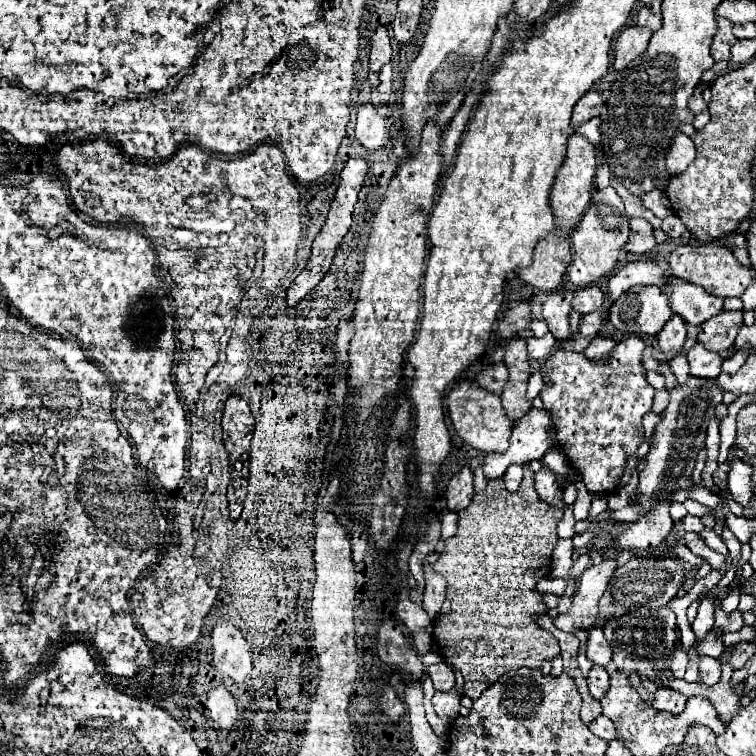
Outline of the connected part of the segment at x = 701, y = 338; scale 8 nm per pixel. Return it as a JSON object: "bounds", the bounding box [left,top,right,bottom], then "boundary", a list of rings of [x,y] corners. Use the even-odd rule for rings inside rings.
{"bounds":[696,312,742,352],"boundary":[[[720,312],[720,316],[712,316],[708,324],[698,328],[696,342],[700,342],[710,352],[722,352],[734,344],[740,326],[742,312]]]}

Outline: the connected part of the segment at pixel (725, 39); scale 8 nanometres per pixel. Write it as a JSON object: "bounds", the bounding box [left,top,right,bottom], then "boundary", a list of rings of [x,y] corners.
{"bounds":[712,18,736,60],"boundary":[[[718,18],[718,32],[712,40],[712,58],[714,60],[730,60],[730,46],[736,42],[736,36],[732,34],[732,22],[726,18]]]}

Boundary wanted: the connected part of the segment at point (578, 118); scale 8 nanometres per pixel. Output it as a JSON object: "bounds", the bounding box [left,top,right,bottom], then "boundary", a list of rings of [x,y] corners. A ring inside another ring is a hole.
{"bounds":[572,90,602,126],"boundary":[[[590,90],[586,92],[574,106],[574,112],[572,112],[572,126],[578,126],[582,122],[588,122],[590,118],[598,116],[600,112],[600,106],[602,106],[602,98],[596,90]]]}

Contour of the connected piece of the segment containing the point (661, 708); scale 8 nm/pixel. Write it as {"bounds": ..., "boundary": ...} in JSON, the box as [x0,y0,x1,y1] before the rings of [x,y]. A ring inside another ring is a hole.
{"bounds":[652,686,686,716],"boundary":[[[662,686],[656,690],[656,696],[652,700],[654,712],[668,712],[672,716],[680,714],[684,710],[684,704],[686,704],[686,698],[680,692],[670,690],[670,688],[662,688]]]}

